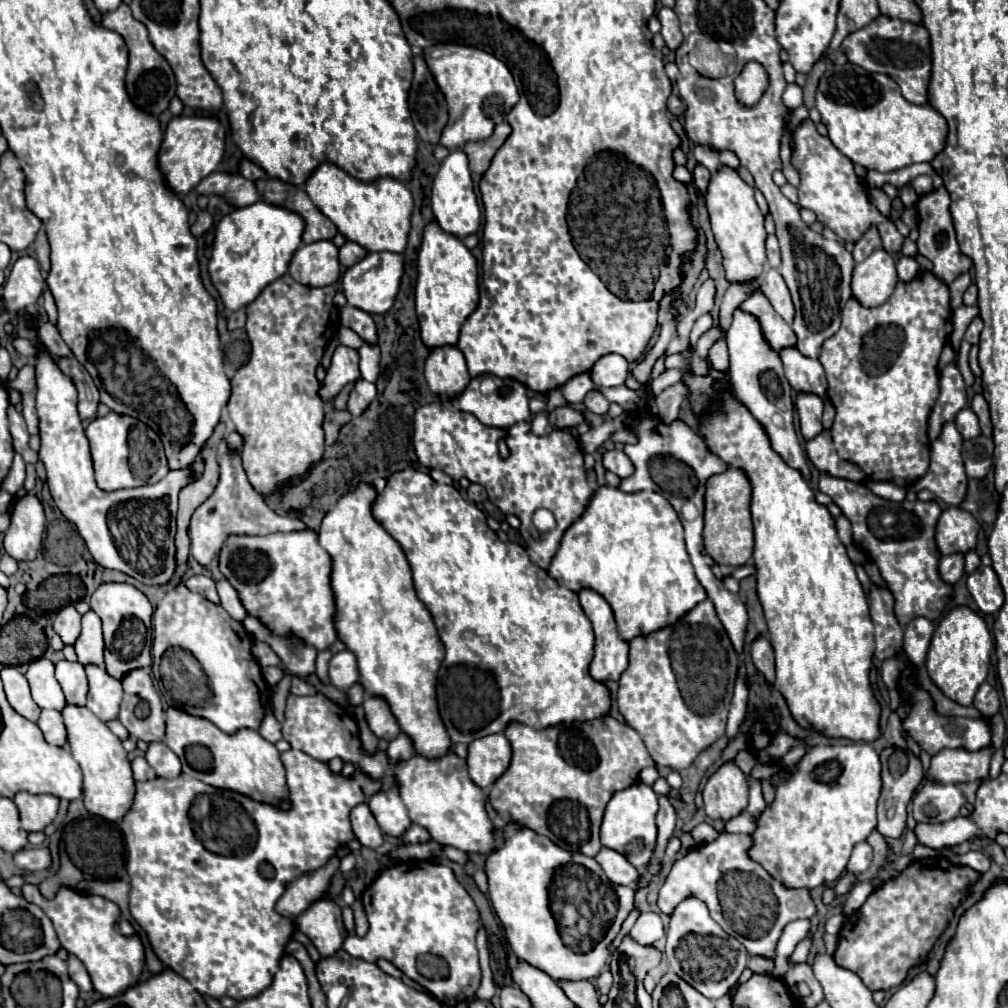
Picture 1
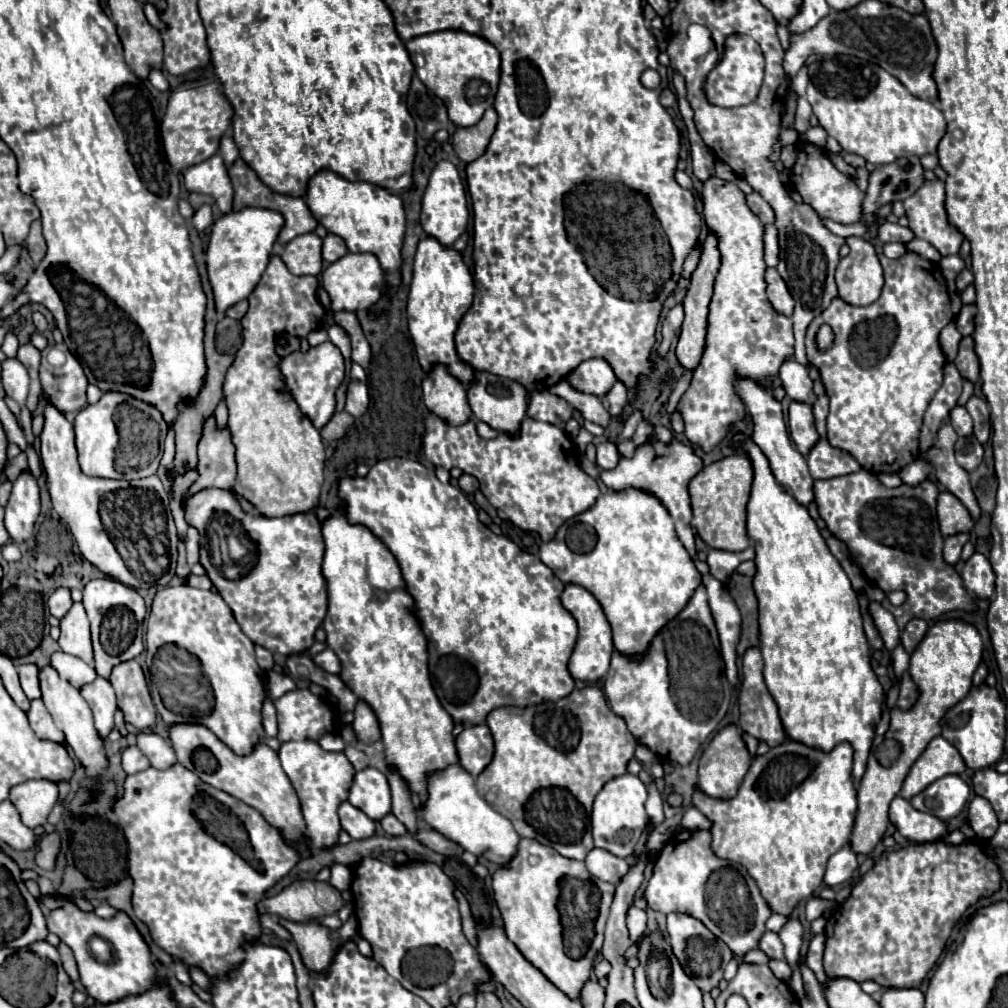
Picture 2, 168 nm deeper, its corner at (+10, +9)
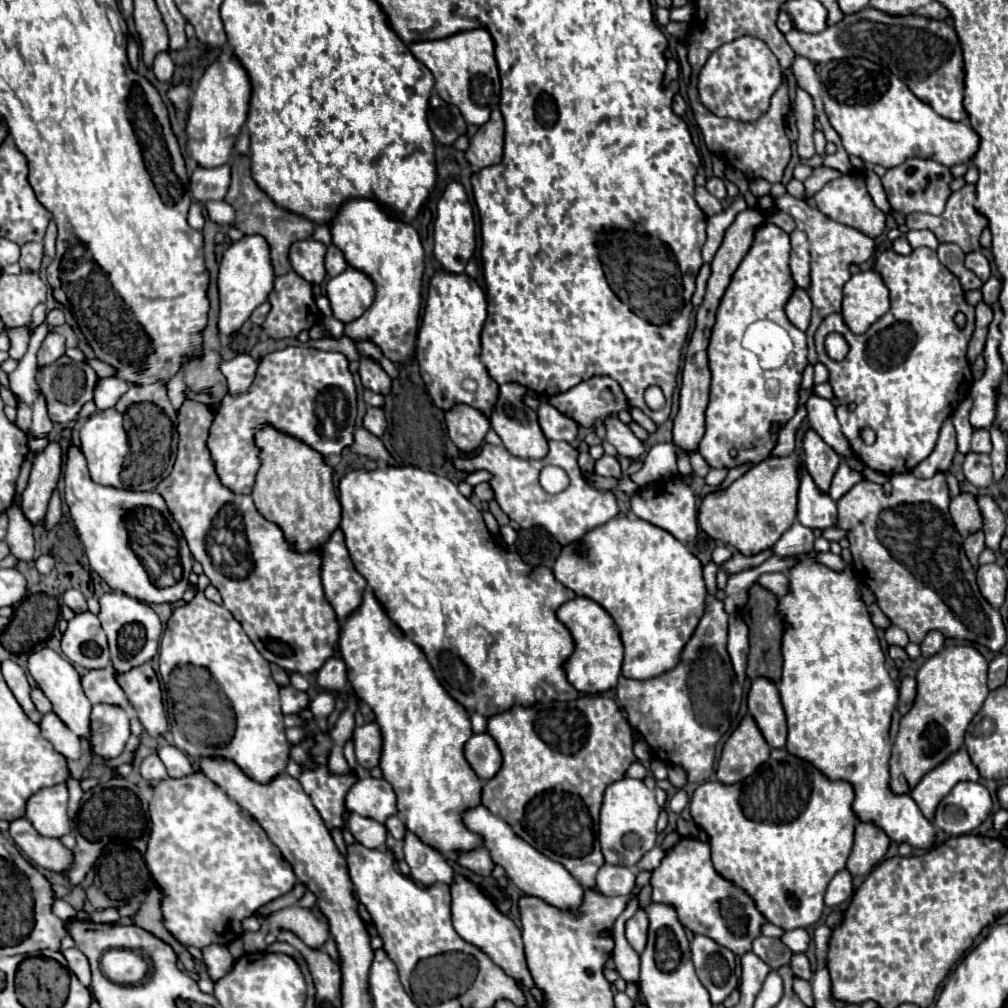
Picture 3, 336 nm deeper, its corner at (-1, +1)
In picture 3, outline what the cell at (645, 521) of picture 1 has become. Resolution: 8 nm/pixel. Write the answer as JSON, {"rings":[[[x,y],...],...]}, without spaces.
{"rings":[[[625,514],[589,532],[581,542],[581,548],[585,548],[583,556],[577,554],[577,548],[579,544],[563,548],[553,566],[553,576],[557,578],[557,582],[573,590],[575,596],[585,596],[597,602],[613,618],[619,628],[621,642],[625,646],[623,676],[647,680],[667,670],[673,670],[679,662],[679,650],[683,650],[687,638],[691,638],[695,626],[699,624],[699,618],[703,616],[707,588],[703,580],[701,562],[685,548],[685,544],[675,540],[669,532],[645,520],[629,518]]]}

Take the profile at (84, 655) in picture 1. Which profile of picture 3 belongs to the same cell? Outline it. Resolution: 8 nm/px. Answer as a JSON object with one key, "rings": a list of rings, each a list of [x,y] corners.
{"rings":[[[91,612],[77,614],[69,620],[67,630],[61,636],[61,652],[87,670],[109,666],[109,648],[99,618]]]}

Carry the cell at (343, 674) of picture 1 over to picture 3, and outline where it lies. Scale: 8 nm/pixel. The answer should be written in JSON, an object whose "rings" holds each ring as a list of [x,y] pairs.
{"rings":[[[329,658],[321,670],[317,672],[317,684],[333,694],[339,694],[339,690],[345,690],[347,686],[347,668],[341,658]]]}

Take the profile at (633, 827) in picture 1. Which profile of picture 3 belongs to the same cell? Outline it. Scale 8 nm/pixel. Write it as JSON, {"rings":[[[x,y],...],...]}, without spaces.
{"rings":[[[625,776],[609,784],[603,794],[603,806],[599,818],[599,844],[605,862],[633,868],[641,860],[641,856],[655,846],[659,812],[661,808],[655,802],[655,794],[643,784],[643,780]]]}

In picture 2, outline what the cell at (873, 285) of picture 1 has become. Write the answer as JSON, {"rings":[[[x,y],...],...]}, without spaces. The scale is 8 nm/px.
{"rings":[[[850,236],[850,254],[840,260],[836,270],[838,296],[854,306],[868,306],[878,300],[884,286],[882,266],[874,246],[862,238]]]}

